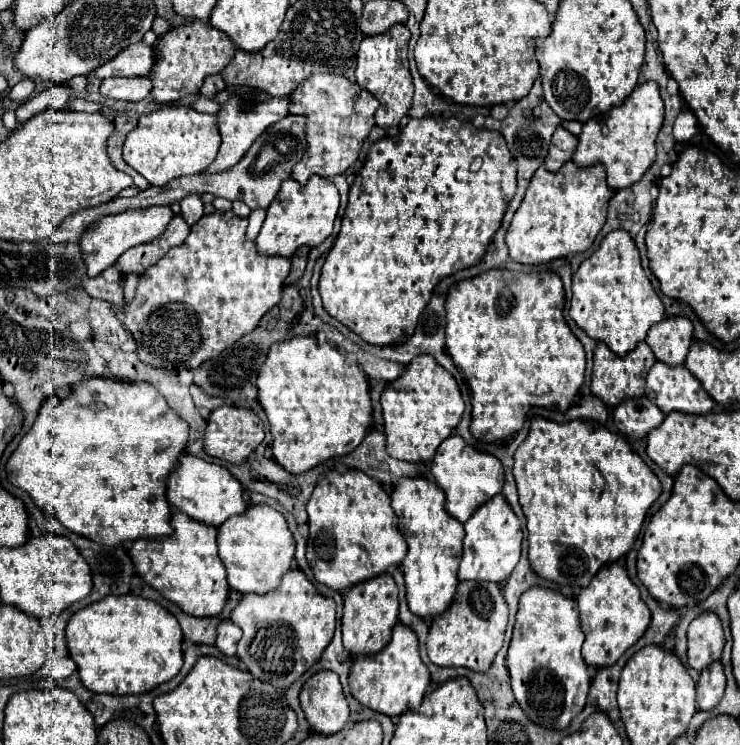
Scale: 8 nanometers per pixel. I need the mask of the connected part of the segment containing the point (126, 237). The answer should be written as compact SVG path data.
M152 207L152 209L136 209L136 211L124 211L118 215L108 215L104 219L98 219L92 223L84 235L80 237L80 251L82 251L82 261L86 265L88 277L100 275L106 267L114 265L116 259L130 247L148 243L152 237L158 237L166 225L168 219L172 219L174 213L170 207Z

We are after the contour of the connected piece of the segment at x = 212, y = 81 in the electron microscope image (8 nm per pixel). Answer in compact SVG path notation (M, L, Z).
M212 75L212 77L208 77L206 81L204 81L204 87L200 89L200 93L206 97L206 99L214 99L214 95L216 93L220 93L220 91L224 91L224 81L222 81L222 77L220 75Z

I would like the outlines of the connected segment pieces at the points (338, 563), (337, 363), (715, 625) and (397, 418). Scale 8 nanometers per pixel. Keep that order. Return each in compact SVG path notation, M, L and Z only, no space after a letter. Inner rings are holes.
M348 469L344 473L330 471L324 477L320 477L308 501L308 527L310 527L306 549L308 565L314 573L314 579L334 591L346 591L352 585L386 573L388 567L400 565L408 551L404 535L398 527L398 517L390 505L390 495L378 481L374 481L366 473L360 473L358 469Z
M294 337L270 347L268 357L258 373L258 401L270 421L274 459L294 475L306 473L332 457L352 453L362 443L372 425L368 377L344 353L340 353L330 343L320 343L316 337Z
M706 611L696 617L688 627L688 665L702 671L710 663L718 661L724 647L724 631L720 619Z
M428 355L416 357L392 385L386 385L380 403L388 453L410 463L432 461L440 441L452 435L464 413L464 401L454 377Z

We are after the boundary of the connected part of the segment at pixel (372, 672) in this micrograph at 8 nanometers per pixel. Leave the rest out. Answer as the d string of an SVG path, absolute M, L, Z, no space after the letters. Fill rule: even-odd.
M398 623L392 631L390 643L380 653L356 657L356 665L352 665L350 693L360 705L398 719L404 711L414 711L420 707L428 683L430 671L420 659L418 639L410 627Z

